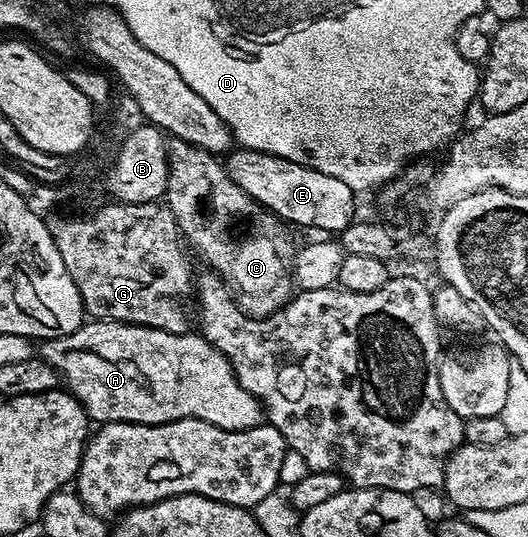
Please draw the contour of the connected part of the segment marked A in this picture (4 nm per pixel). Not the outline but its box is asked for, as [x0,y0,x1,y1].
[37,319,265,431]

